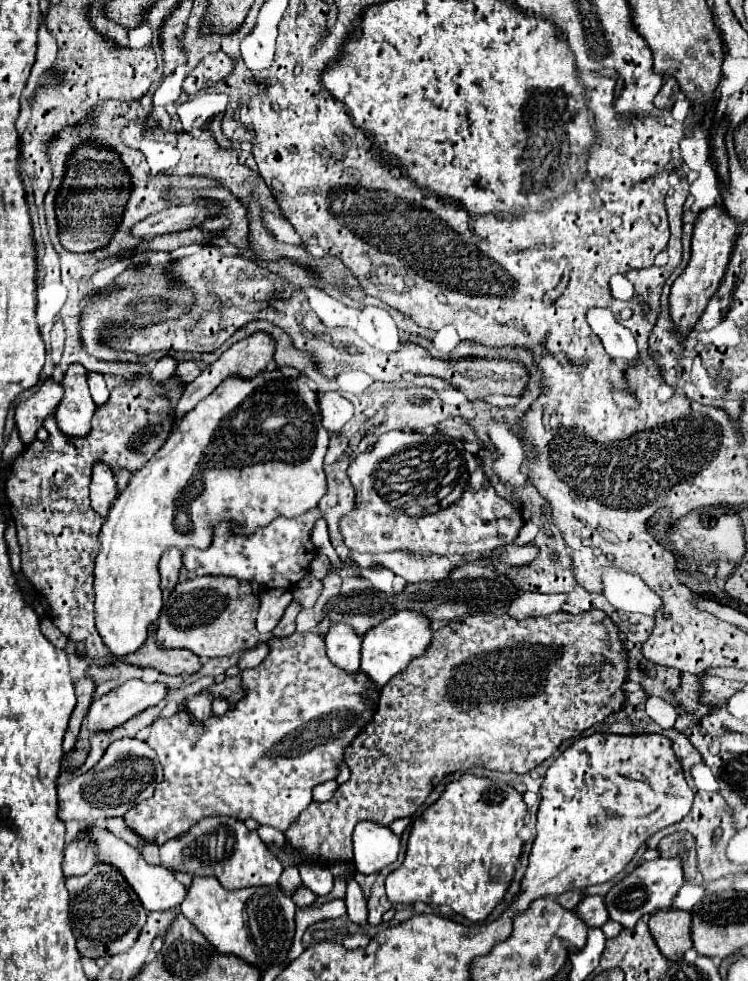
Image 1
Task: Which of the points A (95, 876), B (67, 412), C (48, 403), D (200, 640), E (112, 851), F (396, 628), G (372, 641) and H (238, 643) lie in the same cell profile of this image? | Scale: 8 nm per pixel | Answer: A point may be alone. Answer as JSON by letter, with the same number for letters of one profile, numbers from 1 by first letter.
{"A":1,"B":2,"C":3,"D":4,"E":5,"F":6,"G":6,"H":4}

